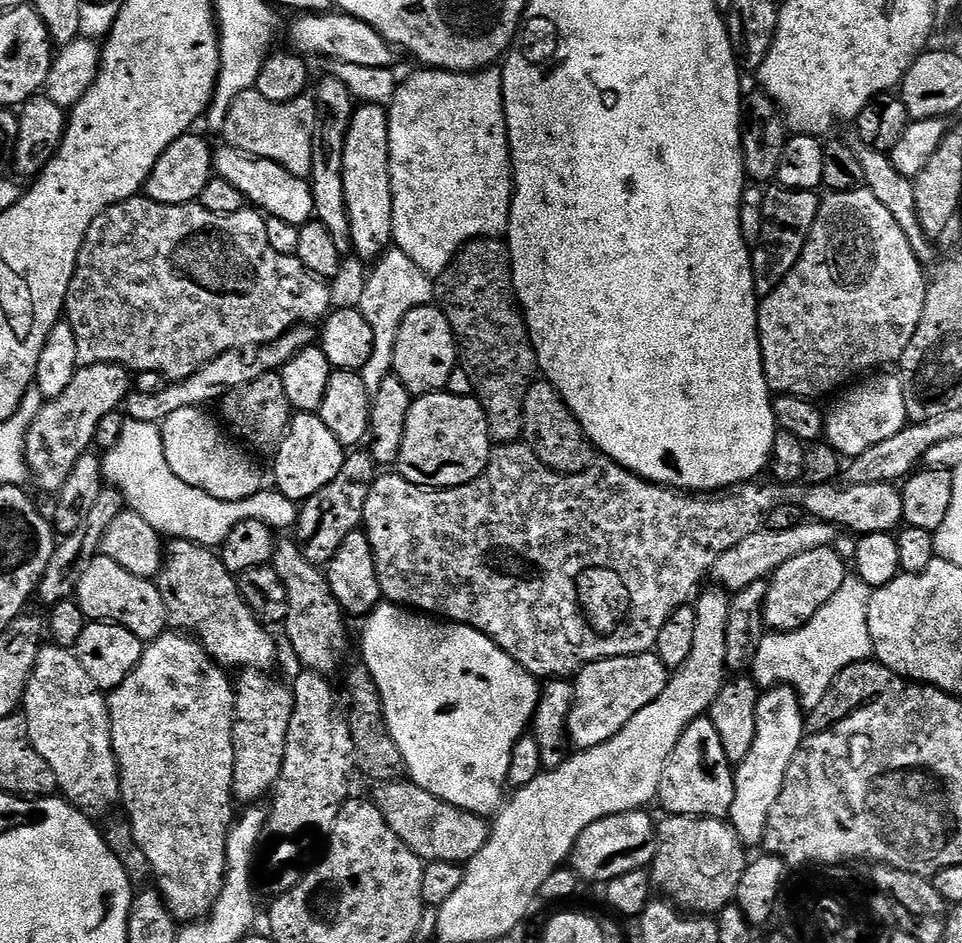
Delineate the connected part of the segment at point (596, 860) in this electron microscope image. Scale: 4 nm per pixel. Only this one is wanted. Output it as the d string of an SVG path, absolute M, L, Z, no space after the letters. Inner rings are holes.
M648 810L623 812L606 818L598 818L578 838L572 847L570 867L581 881L603 886L618 878L618 874L630 874L630 870L647 869L656 853L656 826Z

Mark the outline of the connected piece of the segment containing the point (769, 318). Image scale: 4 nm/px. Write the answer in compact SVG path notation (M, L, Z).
M863 186L851 188L848 192L829 191L827 195L828 197L825 195L820 201L820 209L814 218L814 226L810 230L800 261L790 270L790 274L786 274L786 278L782 278L778 287L769 296L763 297L758 304L756 317L760 331L764 373L768 379L769 389L776 394L805 398L828 395L831 397L837 390L851 385L857 378L883 369L880 368L883 364L895 365L903 358L904 351L910 346L910 338L914 338L914 330L918 330L918 322L922 318L922 306L926 302L929 286L929 281L924 280L926 268L914 254L906 234L902 234L902 226L894 222L894 214L890 214L890 210L886 210L886 206L882 206L882 202L874 198L872 191Z

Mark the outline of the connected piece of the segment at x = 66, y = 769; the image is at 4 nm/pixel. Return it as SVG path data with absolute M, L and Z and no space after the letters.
M51 642L41 647L38 662L34 662L34 670L26 686L22 715L28 727L30 742L34 750L38 750L42 758L46 758L46 766L54 770L56 786L63 799L89 818L104 816L115 804L117 807L121 803L120 767L112 749L108 701L105 693L101 692L98 686L94 686L94 682L90 682L90 674L82 670L82 662L78 662L73 649L60 648Z

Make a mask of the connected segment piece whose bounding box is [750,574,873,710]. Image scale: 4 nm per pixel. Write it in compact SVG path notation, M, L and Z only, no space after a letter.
M848 575L842 586L838 586L834 598L830 598L830 602L826 602L826 606L822 606L822 610L818 610L810 622L793 632L769 631L763 636L752 660L751 679L764 690L777 686L790 687L800 695L801 708L816 708L846 666L873 655L868 625L872 594L873 589L862 582L860 576Z

